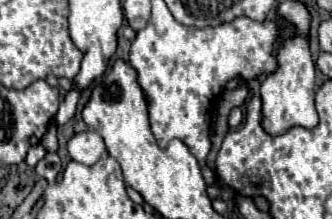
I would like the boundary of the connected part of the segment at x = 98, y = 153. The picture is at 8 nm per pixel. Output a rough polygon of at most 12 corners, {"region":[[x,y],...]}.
{"region":[[96,131],[76,133],[68,153],[78,163],[94,165],[106,153]]}

